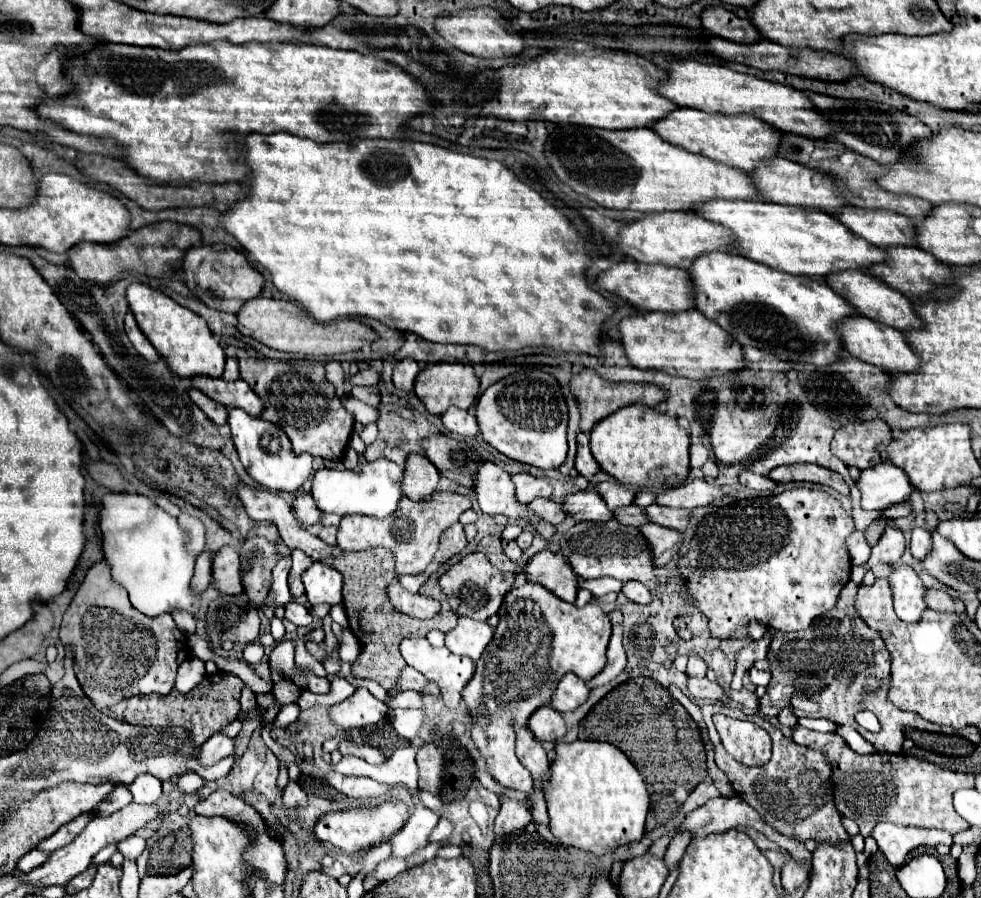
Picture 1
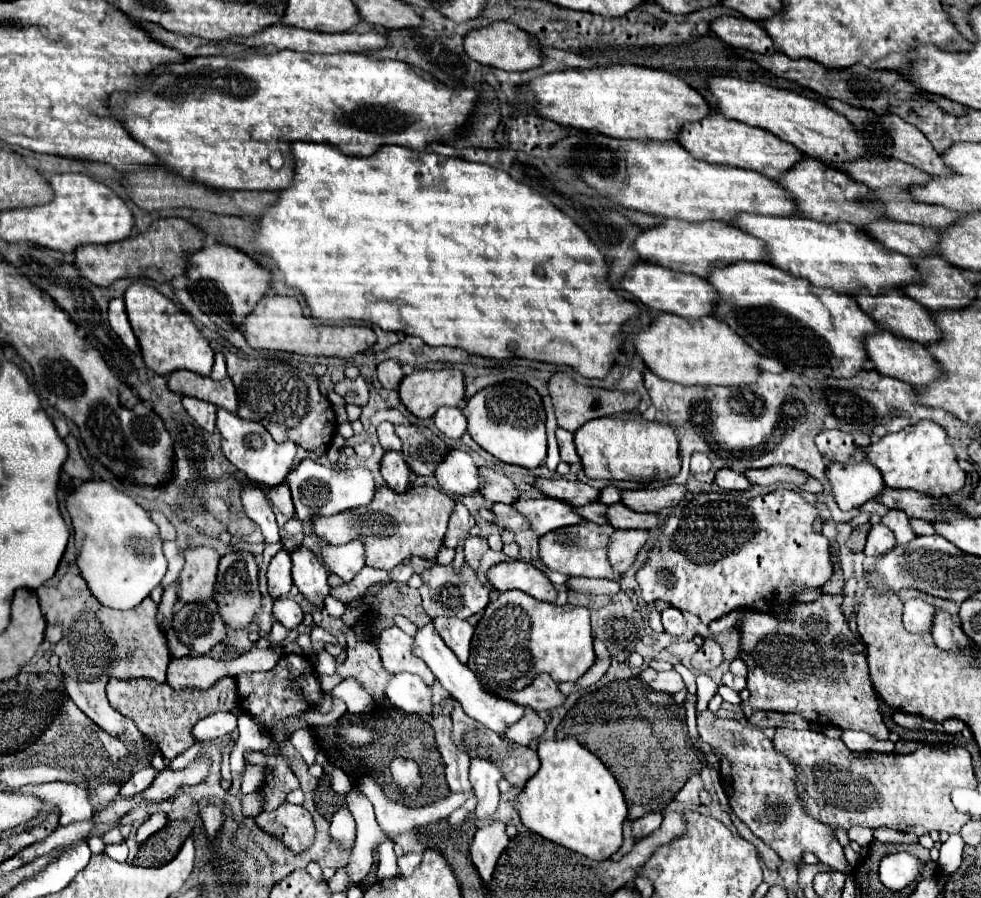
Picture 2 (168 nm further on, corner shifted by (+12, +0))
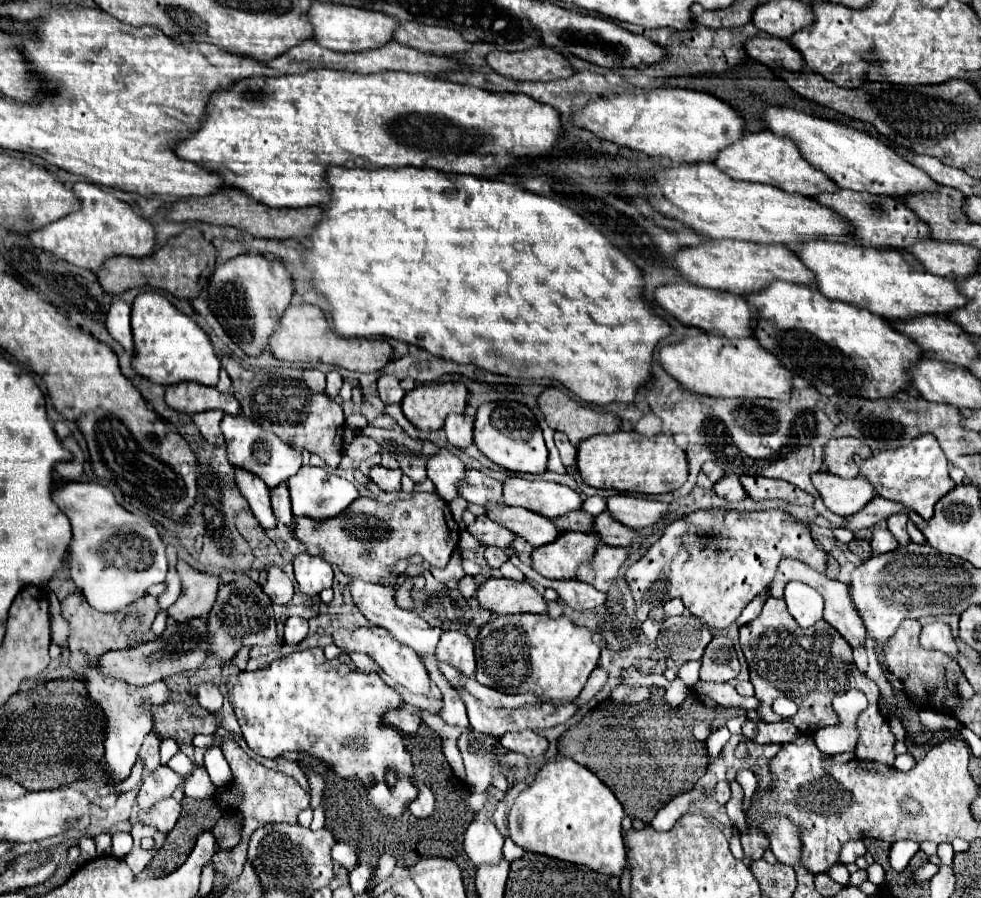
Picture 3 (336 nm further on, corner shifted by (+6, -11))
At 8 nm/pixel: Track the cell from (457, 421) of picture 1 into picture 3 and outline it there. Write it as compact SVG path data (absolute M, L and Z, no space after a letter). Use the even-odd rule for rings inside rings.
M451 413L447 415L443 429L447 433L449 443L457 449L463 449L473 443L473 415Z

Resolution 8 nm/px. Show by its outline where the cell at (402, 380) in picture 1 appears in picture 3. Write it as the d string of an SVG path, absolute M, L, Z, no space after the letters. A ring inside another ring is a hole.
M381 375L377 381L377 389L379 389L379 397L385 405L391 403L401 403L405 391L399 385L399 379L395 375Z

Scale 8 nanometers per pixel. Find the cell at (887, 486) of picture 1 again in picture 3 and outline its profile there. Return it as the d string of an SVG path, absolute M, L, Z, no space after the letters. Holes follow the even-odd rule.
M821 471L813 475L813 485L821 493L825 505L835 515L843 515L843 517L855 515L877 495L873 485L861 475L855 479L843 479Z

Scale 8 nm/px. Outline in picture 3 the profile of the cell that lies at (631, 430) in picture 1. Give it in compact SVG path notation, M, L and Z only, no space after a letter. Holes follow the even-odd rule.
M617 431L611 435L593 435L579 443L577 467L583 481L597 489L615 489L621 493L669 493L687 481L687 457L673 441L673 435L645 437L637 431Z

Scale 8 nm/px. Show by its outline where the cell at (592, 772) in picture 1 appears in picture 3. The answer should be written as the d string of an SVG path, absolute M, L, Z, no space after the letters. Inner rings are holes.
M573 759L551 761L541 767L535 781L515 799L509 813L509 833L511 839L527 851L543 853L561 861L571 861L585 865L603 875L621 875L625 869L625 845L621 835L621 821L625 811L611 789L587 767L579 765Z

